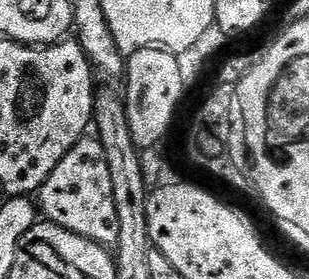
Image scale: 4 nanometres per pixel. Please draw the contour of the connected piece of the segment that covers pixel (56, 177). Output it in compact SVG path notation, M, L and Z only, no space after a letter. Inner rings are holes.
M87 135L77 141L56 163L56 171L48 175L41 189L36 194L36 205L41 216L53 225L64 227L76 235L84 235L84 239L92 239L98 245L113 247L116 239L120 239L120 218L116 215L116 203L112 199L112 175L108 172L108 159L104 159L104 147L98 142L97 136Z

